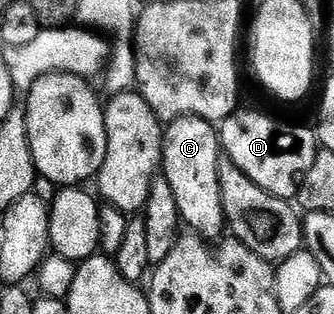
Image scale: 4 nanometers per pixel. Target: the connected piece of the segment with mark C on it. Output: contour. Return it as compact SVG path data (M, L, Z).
M184 115L172 120L164 128L160 162L165 163L163 176L173 194L172 206L177 215L181 214L182 221L193 230L190 232L205 241L220 240L227 227L219 185L219 165L222 158L218 128L207 120Z

